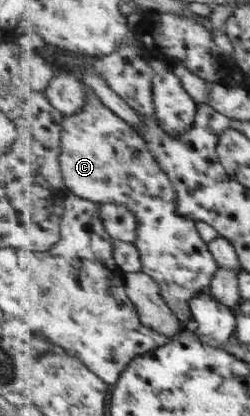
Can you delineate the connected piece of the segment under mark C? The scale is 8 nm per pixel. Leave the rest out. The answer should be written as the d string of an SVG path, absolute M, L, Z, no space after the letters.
M84 83L84 86L87 96L84 108L79 113L67 116L61 130L59 162L66 182L66 191L98 204L126 205L135 212L140 228L138 240L134 243L141 256L142 271L158 282L164 301L175 312L182 328L190 329L193 320L190 301L210 289L215 274L221 269L219 262L216 262L208 243L201 238L197 222L179 213L178 193L174 190L168 174L160 168L160 163L156 162L156 155L148 146L146 138L131 123L107 107L89 84Z

